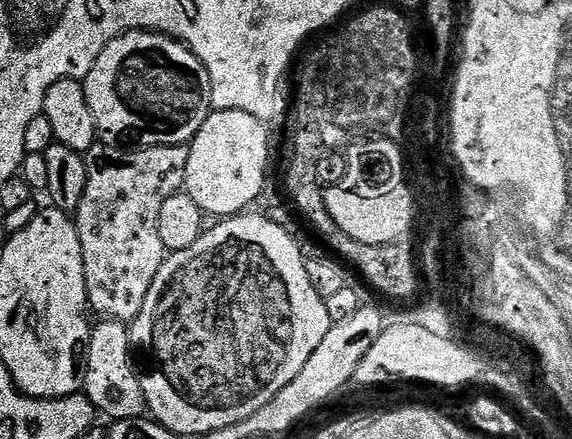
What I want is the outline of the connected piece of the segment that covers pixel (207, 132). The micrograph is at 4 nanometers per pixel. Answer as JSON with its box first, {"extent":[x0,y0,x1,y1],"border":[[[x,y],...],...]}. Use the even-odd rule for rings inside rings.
{"extent":[185,109,268,219],"border":[[[220,109],[212,111],[205,119],[205,123],[201,127],[201,131],[197,131],[197,135],[189,143],[189,167],[187,168],[187,180],[185,182],[186,193],[195,200],[197,207],[201,207],[204,213],[213,212],[214,215],[226,219],[242,214],[259,196],[263,193],[263,184],[267,181],[267,129],[268,126],[264,122],[257,120],[253,115],[249,115],[240,109]]]}

